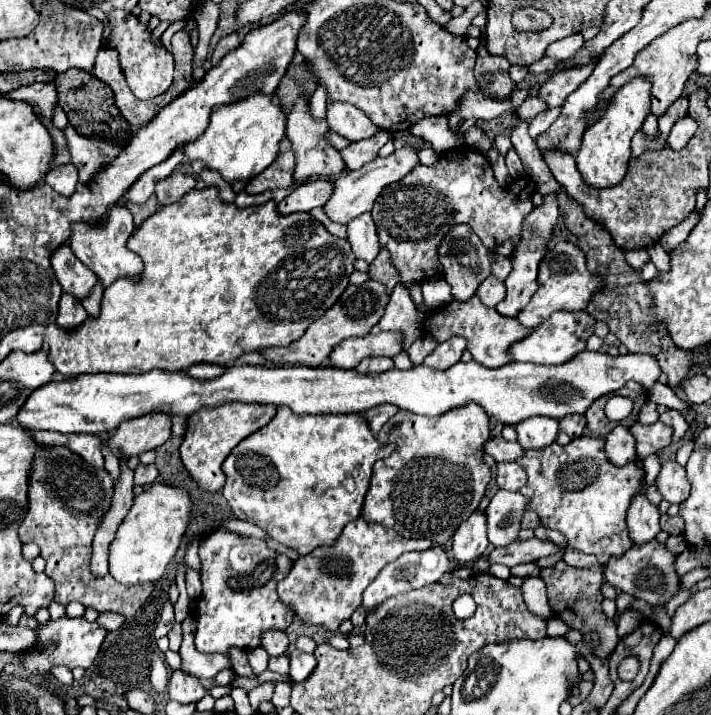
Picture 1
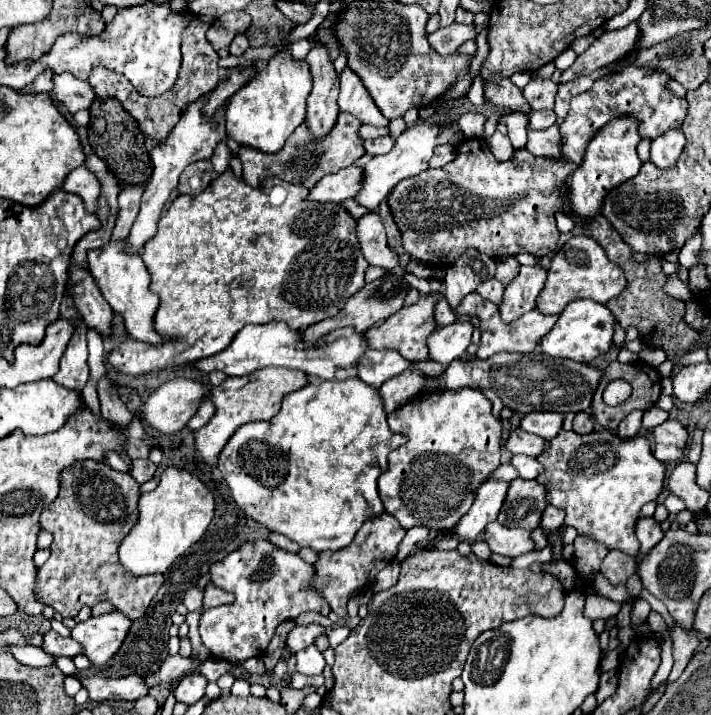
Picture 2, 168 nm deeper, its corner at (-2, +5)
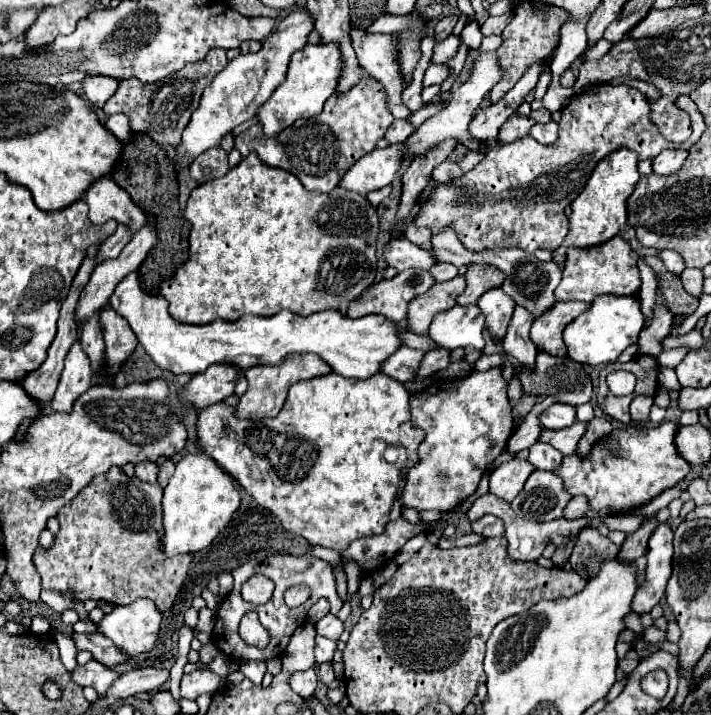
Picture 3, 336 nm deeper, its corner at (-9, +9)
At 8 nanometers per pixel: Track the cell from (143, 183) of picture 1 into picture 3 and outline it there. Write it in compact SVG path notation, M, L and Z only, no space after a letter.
M120 224L118 230L116 230L106 242L102 242L102 244L98 246L98 252L96 252L96 264L104 262L104 260L108 260L108 258L118 258L120 252L122 252L122 248L130 242L130 236L132 236L130 230L124 228L124 226Z

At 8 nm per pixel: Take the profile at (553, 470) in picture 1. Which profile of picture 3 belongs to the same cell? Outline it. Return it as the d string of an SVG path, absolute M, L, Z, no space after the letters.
M662 422L660 426L650 428L644 424L616 428L610 436L596 442L586 458L580 458L578 454L564 456L556 474L564 480L564 488L572 496L588 496L592 510L610 508L618 514L628 512L630 508L650 502L654 496L688 476L690 464L676 450L676 432L676 422Z

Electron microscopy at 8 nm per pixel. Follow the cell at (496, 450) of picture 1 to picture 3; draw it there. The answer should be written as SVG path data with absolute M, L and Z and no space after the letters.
M576 420L572 426L562 428L562 430L544 430L540 436L540 442L548 442L552 444L556 450L560 450L562 454L574 454L576 452L576 444L578 440L584 436L588 422L580 422Z

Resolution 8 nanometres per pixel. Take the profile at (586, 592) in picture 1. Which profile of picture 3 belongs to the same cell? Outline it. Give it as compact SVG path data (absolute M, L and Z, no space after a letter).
M646 518L646 522L640 524L640 528L632 534L626 536L622 548L620 548L620 554L618 554L618 560L622 562L634 562L636 558L644 556L646 554L646 548L648 548L648 540L652 536L652 532L658 528L658 520L656 518Z

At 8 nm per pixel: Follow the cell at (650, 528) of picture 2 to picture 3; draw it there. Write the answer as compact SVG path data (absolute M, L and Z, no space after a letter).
M660 524L648 542L648 566L646 580L638 588L632 610L636 614L648 614L666 594L666 584L670 580L670 560L672 560L672 530L668 524Z

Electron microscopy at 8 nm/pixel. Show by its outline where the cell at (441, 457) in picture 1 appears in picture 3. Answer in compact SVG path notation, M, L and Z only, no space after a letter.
M494 366L486 372L474 370L466 378L434 382L430 388L412 394L412 424L422 428L426 438L418 448L420 464L410 468L406 476L404 508L446 512L460 498L476 492L486 464L504 452L512 432L512 408L506 390L508 380L504 380L502 368Z

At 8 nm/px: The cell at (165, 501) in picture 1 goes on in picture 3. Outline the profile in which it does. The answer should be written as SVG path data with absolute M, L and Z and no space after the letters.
M188 454L184 456L178 464L176 464L176 472L170 478L168 486L164 488L164 538L162 538L162 546L164 546L164 554L166 556L178 556L178 554L188 554L188 552L198 552L202 548L208 548L216 536L230 524L234 512L240 508L240 490L236 488L232 476L222 470L222 466L218 462L214 462L214 458L206 456L206 454Z

